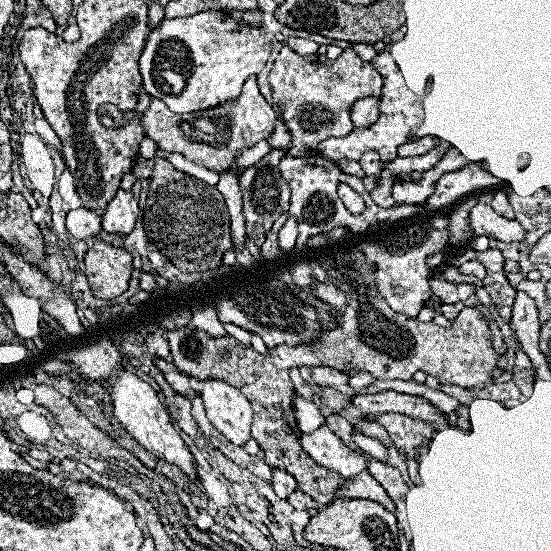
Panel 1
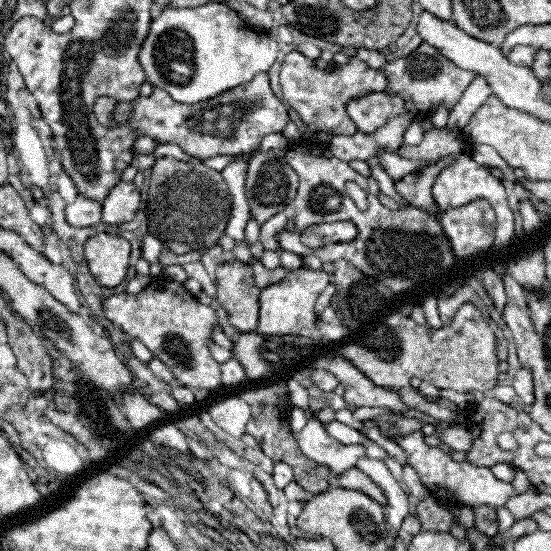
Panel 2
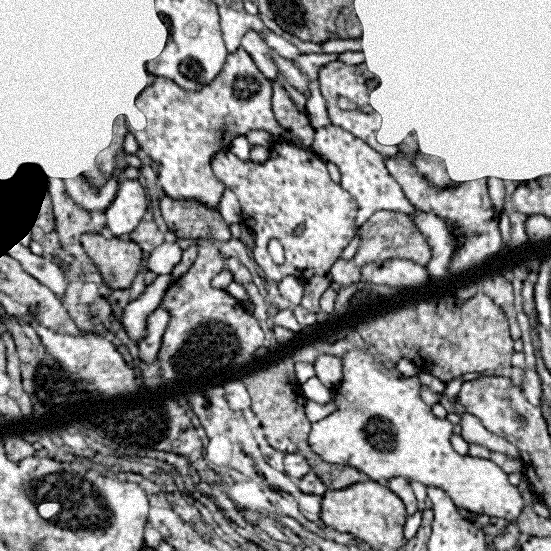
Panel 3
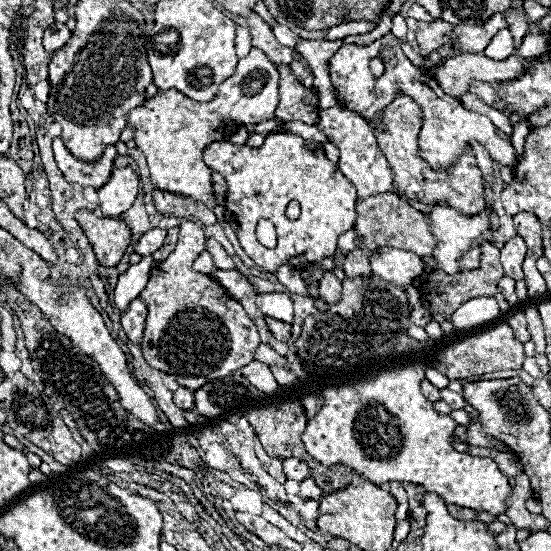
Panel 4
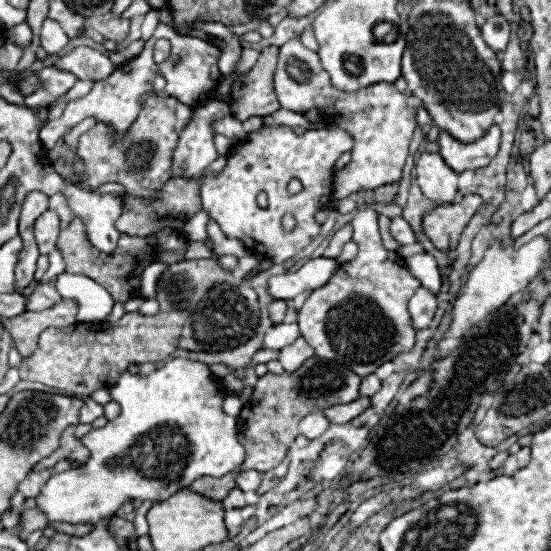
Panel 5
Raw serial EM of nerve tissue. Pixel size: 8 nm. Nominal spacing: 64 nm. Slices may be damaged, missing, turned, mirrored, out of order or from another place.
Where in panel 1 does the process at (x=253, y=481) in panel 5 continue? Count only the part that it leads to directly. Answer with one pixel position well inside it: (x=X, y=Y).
(x=285, y=483)

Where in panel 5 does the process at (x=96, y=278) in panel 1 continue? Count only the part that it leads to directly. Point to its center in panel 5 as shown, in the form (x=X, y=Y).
(x=442, y=226)

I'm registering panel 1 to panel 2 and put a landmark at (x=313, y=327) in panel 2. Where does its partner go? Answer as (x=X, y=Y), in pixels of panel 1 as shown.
(x=295, y=279)

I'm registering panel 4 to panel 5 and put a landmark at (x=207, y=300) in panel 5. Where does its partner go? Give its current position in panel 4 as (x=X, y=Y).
(x=355, y=328)

